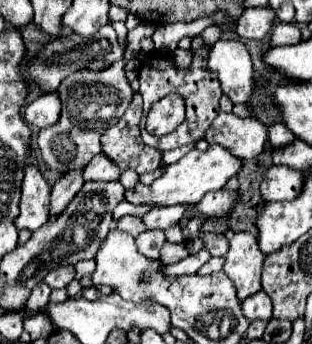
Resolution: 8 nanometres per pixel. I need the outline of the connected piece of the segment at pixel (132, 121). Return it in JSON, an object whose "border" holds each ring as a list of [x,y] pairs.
{"border":[[[137,91],[133,93],[133,99],[119,123],[109,127],[101,137],[103,153],[119,167],[119,171],[133,169],[139,175],[155,171],[161,165],[161,151],[145,145],[139,137],[139,121],[143,113],[141,105],[143,99]]]}

